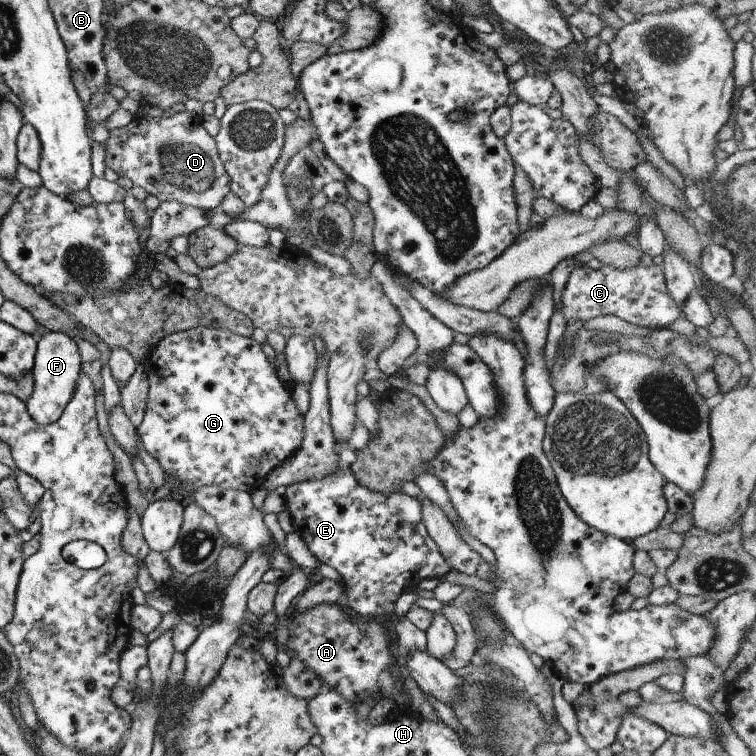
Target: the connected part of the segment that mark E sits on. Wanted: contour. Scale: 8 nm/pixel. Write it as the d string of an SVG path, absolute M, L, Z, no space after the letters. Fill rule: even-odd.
M335 469L320 479L290 484L283 488L281 493L294 531L319 563L328 564L339 574L347 608L359 616L389 616L393 610L393 603L403 591L410 587L415 588L421 579L439 579L451 569L435 541L426 534L421 520L419 500L400 490L384 495L357 484L351 473Z

